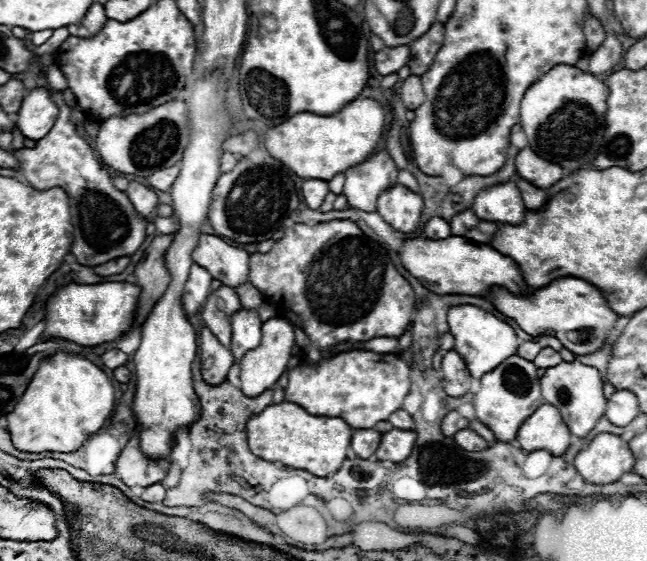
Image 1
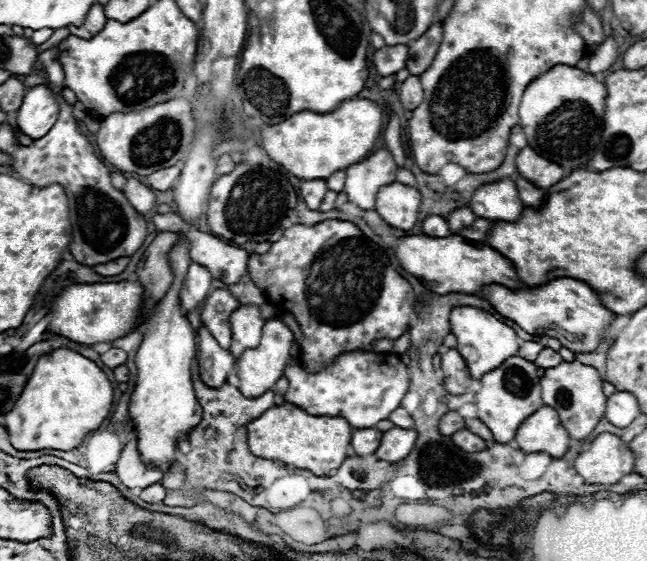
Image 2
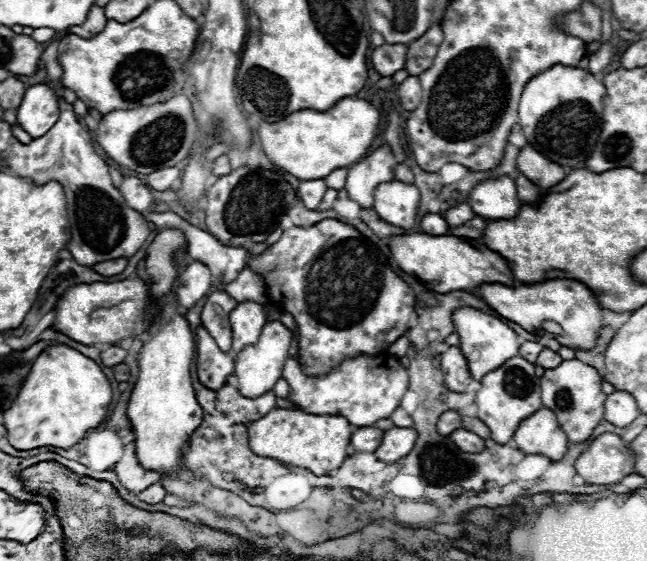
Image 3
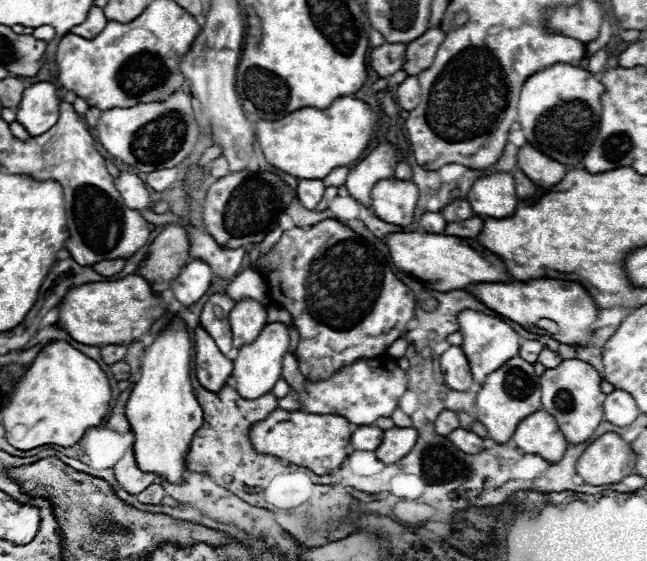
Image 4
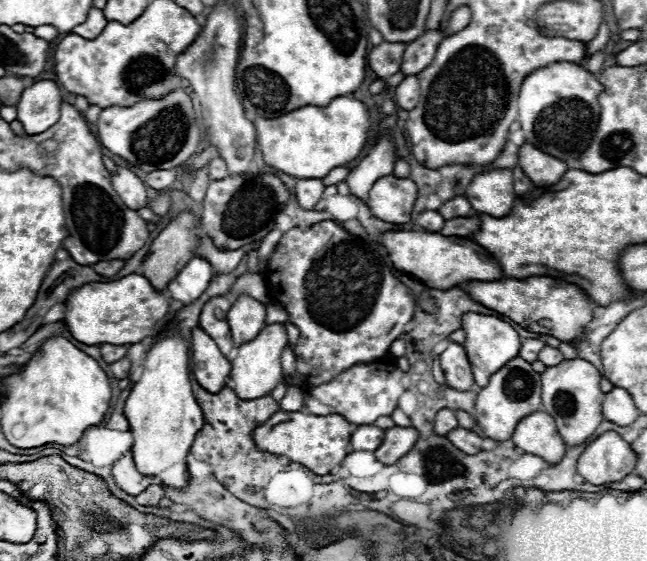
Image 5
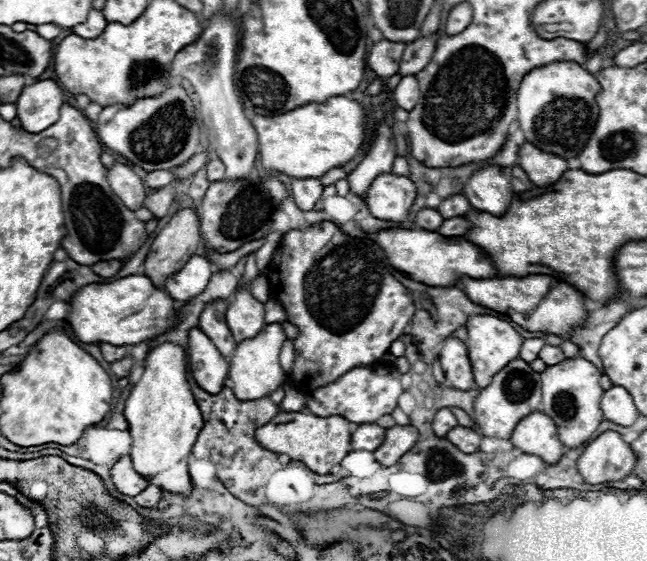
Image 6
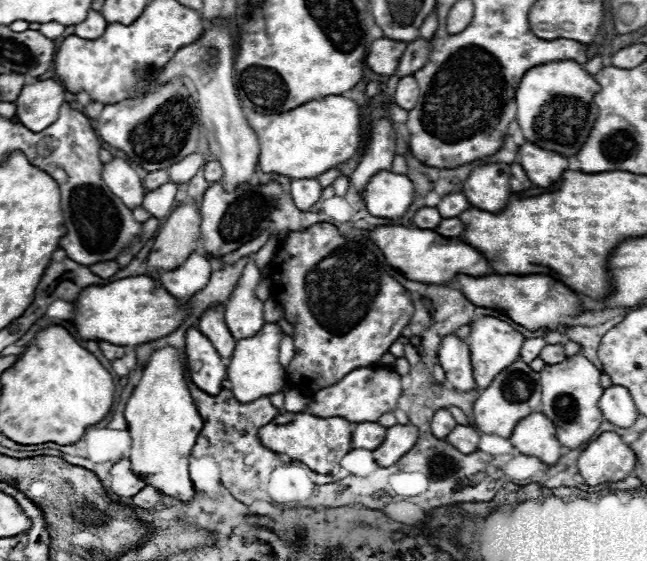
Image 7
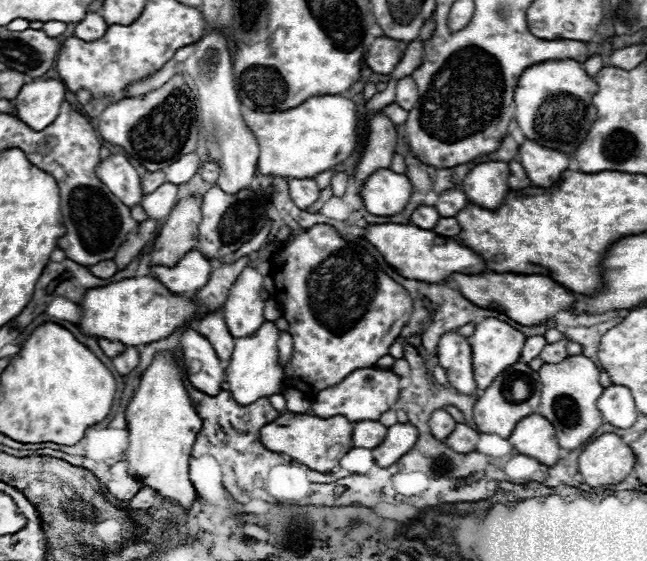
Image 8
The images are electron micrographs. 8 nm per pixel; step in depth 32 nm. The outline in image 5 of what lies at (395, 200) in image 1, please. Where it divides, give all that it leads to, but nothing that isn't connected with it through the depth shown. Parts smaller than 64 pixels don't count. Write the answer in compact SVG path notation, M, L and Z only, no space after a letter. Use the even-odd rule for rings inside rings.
M390 174L378 178L370 188L368 208L376 218L384 222L406 224L410 220L416 196L416 184L410 178L396 178Z

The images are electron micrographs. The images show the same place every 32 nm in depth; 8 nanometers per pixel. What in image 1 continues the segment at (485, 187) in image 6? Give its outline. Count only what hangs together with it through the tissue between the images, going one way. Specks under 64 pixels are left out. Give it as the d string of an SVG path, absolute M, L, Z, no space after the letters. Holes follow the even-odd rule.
M502 182L480 190L472 204L474 214L480 220L498 224L520 224L526 214L526 206L520 198L520 190L514 182Z

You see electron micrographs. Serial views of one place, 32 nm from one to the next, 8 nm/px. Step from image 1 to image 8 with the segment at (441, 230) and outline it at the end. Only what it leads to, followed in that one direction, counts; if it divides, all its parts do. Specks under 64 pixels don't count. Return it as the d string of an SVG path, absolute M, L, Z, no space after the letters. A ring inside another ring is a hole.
M418 206L418 208L414 210L414 214L410 216L410 220L412 220L414 226L420 226L420 228L430 230L430 228L434 228L436 222L440 220L440 214L436 212L434 206Z

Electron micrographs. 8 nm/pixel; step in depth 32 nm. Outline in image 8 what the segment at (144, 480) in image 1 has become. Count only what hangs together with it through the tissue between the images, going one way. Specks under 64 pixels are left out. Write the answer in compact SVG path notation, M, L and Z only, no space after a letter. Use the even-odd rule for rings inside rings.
M122 460L110 468L110 480L108 480L108 492L118 500L130 500L142 486L136 482L136 478L128 476L126 472L128 464Z

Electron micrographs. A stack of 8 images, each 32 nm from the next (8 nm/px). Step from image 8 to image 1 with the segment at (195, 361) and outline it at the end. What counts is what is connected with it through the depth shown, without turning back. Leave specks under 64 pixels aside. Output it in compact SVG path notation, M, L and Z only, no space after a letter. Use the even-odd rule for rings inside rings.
M208 328L200 330L200 366L202 378L212 386L226 382L226 374L234 366L232 352L220 346Z

